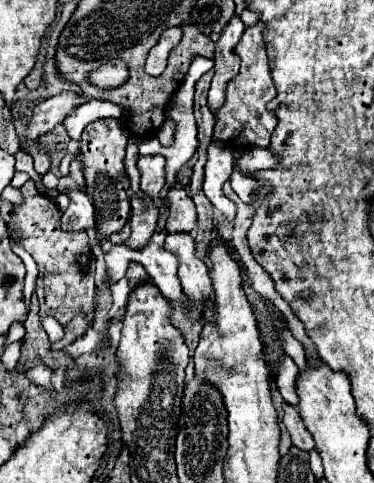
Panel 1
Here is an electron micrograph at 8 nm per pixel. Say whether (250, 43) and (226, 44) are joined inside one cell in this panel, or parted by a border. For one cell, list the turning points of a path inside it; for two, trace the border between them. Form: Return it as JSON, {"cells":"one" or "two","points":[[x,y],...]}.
{"cells":"two","points":[[214,110],[223,104],[228,80],[235,78],[239,74],[240,59],[235,55],[235,47],[246,29]]}

